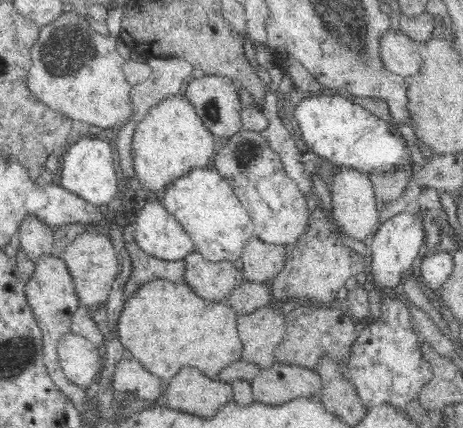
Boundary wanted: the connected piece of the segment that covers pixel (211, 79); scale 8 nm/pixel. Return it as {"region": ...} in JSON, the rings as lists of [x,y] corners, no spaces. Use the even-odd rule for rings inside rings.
{"region":[[[221,74],[192,77],[183,90],[213,135],[229,139],[241,130],[239,85]]]}

